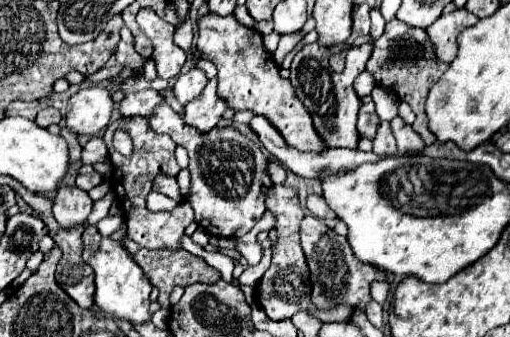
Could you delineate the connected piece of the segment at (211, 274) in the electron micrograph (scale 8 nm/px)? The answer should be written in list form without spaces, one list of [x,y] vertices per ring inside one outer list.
[[[126,238],[122,242],[128,252],[134,256],[134,260],[138,262],[138,266],[146,272],[146,276],[150,278],[150,284],[156,286],[160,290],[158,294],[158,304],[162,308],[170,308],[170,292],[174,286],[190,286],[194,282],[204,282],[204,284],[210,284],[210,282],[216,282],[220,278],[220,272],[216,272],[214,268],[210,268],[202,258],[198,256],[192,256],[190,252],[186,250],[148,250],[148,248],[142,248],[142,246],[136,246],[136,242],[132,242],[130,238]]]

